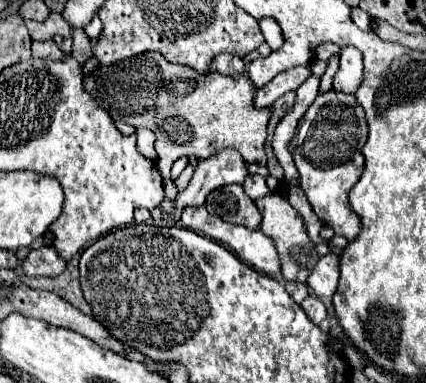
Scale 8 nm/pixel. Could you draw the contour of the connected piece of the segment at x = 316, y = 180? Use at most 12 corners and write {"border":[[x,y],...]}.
{"border":[[318,95],[288,145],[300,187],[354,241],[368,137],[354,95]]}

